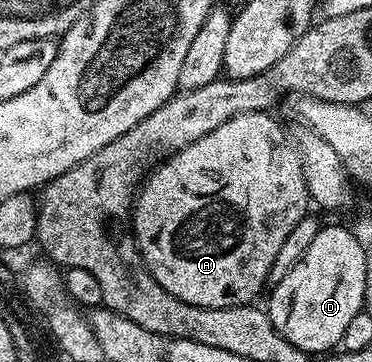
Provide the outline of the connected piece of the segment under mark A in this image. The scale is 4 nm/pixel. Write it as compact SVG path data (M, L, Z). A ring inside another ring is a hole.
M255 112L254 114L238 114L238 118L230 118L230 122L222 122L222 126L218 126L218 130L210 130L210 134L206 134L206 138L198 138L198 142L194 142L190 146L186 146L180 152L173 152L163 162L157 163L155 167L147 173L146 179L141 183L138 189L138 195L134 201L134 207L130 217L130 228L134 233L134 239L140 249L141 256L148 263L148 268L154 274L154 278L166 290L170 290L170 294L174 294L174 298L182 298L182 302L190 302L190 306L198 306L199 308L225 308L226 306L242 306L243 304L252 304L255 296L259 294L268 284L268 275L274 266L274 260L278 258L278 250L282 250L282 242L286 242L286 237L290 235L290 230L294 230L294 226L298 226L298 222L302 222L302 218L309 215L310 199L307 192L306 180L303 177L302 162L297 152L297 146L284 133L284 128L278 121L268 112Z

